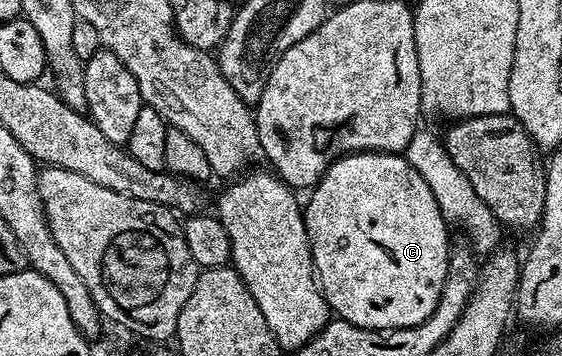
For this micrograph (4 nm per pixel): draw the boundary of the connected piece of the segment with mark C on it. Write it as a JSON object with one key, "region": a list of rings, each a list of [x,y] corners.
{"region":[[[359,151],[352,155],[343,155],[325,171],[321,181],[314,184],[309,195],[310,200],[307,203],[305,200],[304,203],[304,214],[310,252],[314,258],[314,274],[318,276],[318,285],[322,288],[322,296],[326,298],[326,303],[337,318],[369,331],[400,331],[407,327],[420,325],[438,308],[438,302],[446,284],[452,250],[450,235],[446,232],[448,222],[441,215],[440,205],[433,197],[427,182],[424,181],[423,177],[420,177],[420,173],[413,168],[413,165],[405,157],[398,153],[387,153],[385,151]]]}

